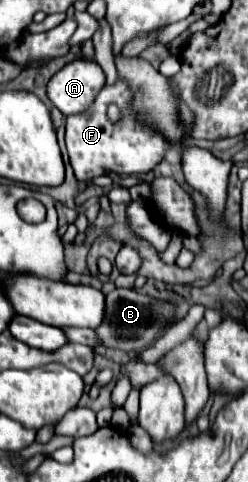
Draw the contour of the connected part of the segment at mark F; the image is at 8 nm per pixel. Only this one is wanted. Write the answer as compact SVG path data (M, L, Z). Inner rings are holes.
M118 79L112 87L104 87L92 107L84 115L68 117L66 121L66 149L70 155L70 163L74 167L74 173L78 181L88 181L92 177L104 175L104 169L112 169L116 173L128 173L128 175L142 175L156 167L156 163L162 159L162 155L172 147L168 141L164 141L154 127L142 127L142 123L136 119L136 115L130 109L132 91L128 85ZM110 103L116 103L122 111L120 123L110 123L106 117L106 109Z

